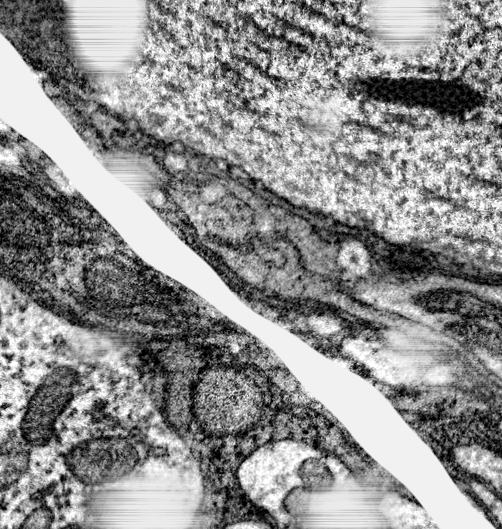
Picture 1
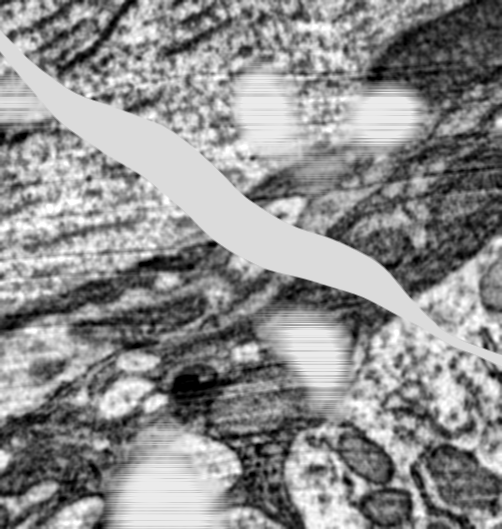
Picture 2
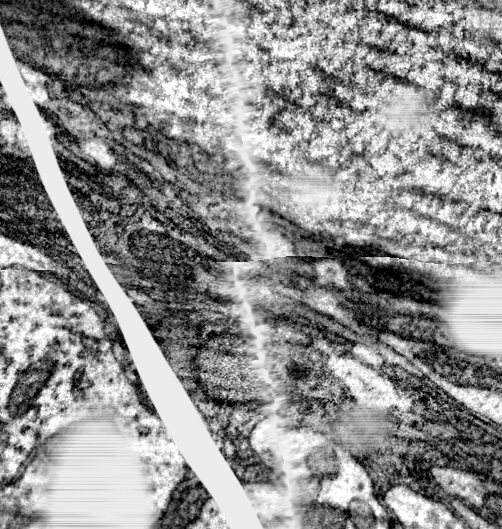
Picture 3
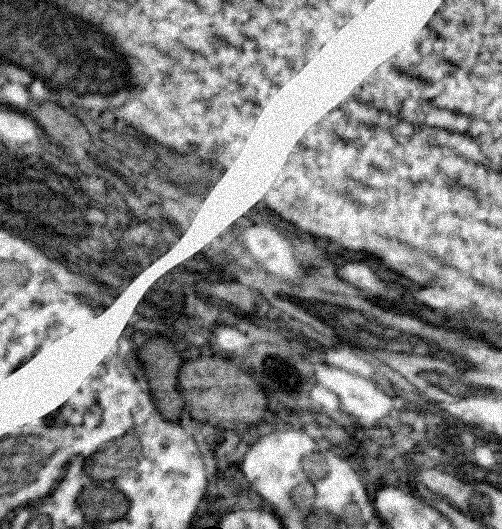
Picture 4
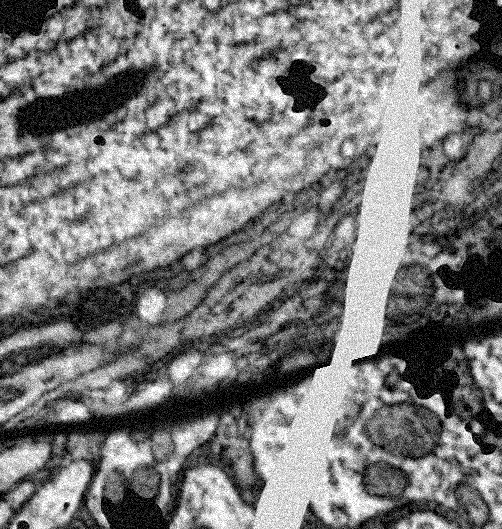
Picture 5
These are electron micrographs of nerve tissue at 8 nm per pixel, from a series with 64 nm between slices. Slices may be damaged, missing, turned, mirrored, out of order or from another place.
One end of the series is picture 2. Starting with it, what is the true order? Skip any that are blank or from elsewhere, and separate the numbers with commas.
2, 4, 3, 1, 5

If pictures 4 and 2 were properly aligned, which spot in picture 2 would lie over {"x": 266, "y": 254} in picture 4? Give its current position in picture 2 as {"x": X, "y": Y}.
{"x": 247, "y": 271}

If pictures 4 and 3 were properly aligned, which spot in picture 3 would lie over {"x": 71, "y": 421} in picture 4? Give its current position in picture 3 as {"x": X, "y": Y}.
{"x": 44, "y": 398}

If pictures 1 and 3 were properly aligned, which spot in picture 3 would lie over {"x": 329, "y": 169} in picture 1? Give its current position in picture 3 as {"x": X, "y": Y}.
{"x": 342, "y": 192}

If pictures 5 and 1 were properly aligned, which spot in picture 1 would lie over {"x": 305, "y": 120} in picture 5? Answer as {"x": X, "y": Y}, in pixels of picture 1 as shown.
{"x": 198, "y": 97}

